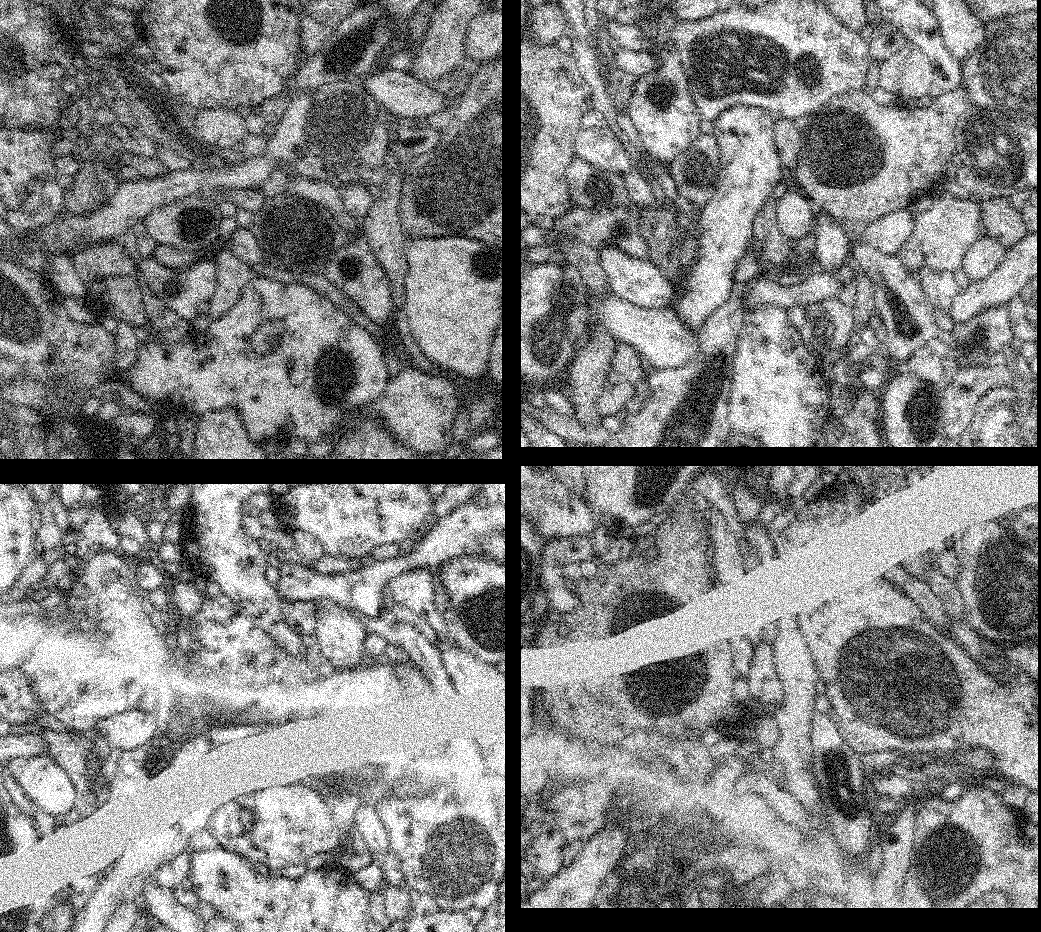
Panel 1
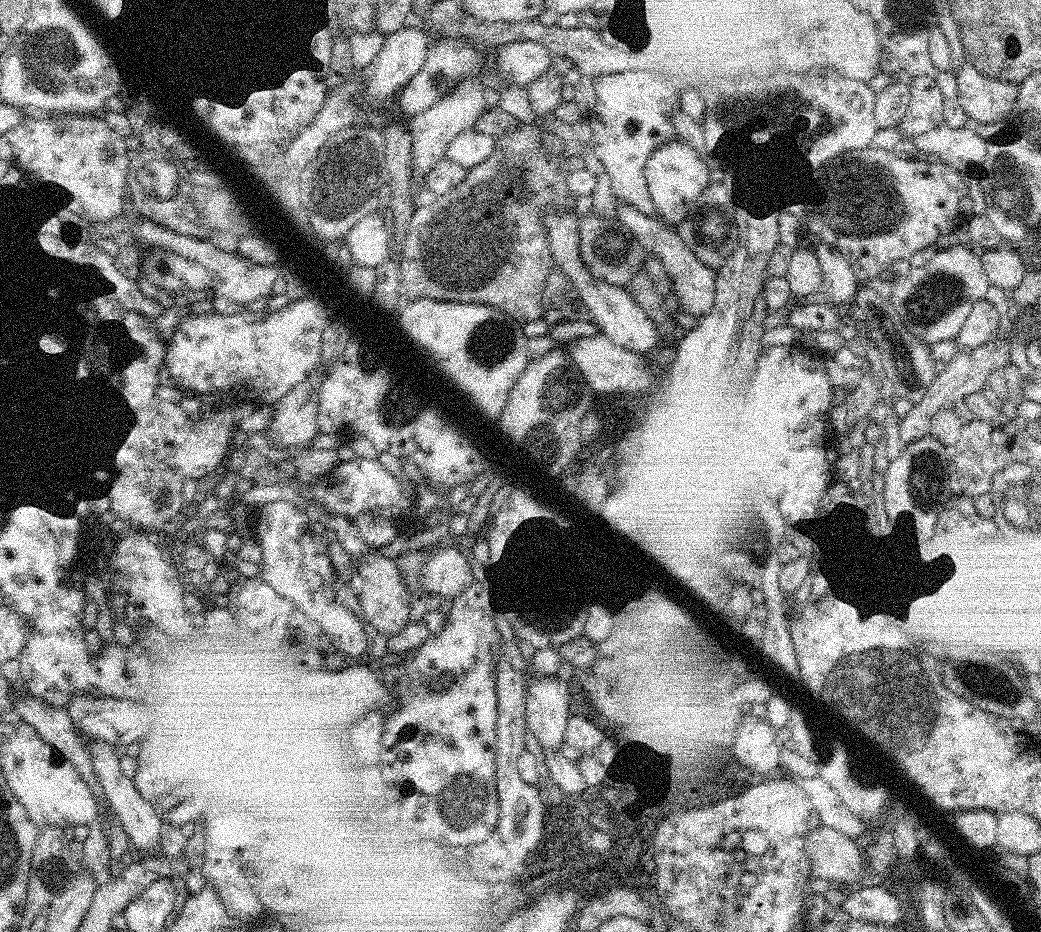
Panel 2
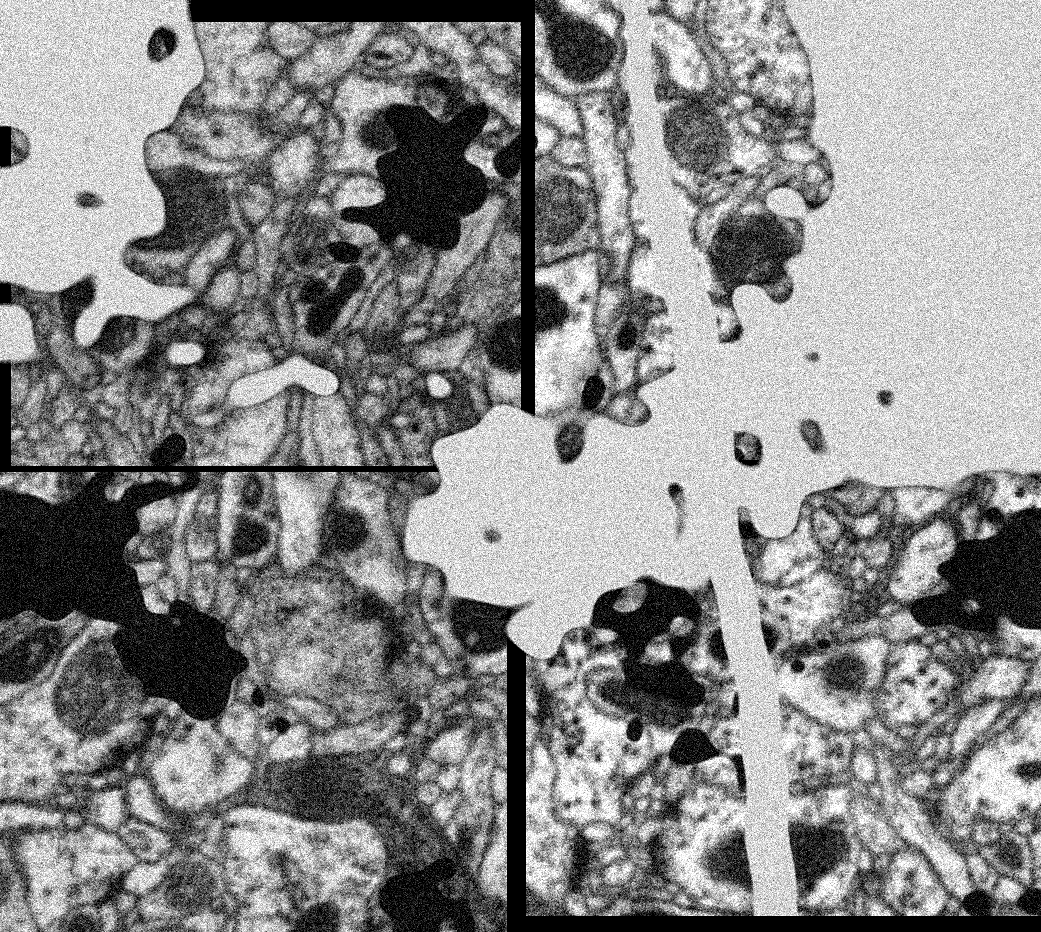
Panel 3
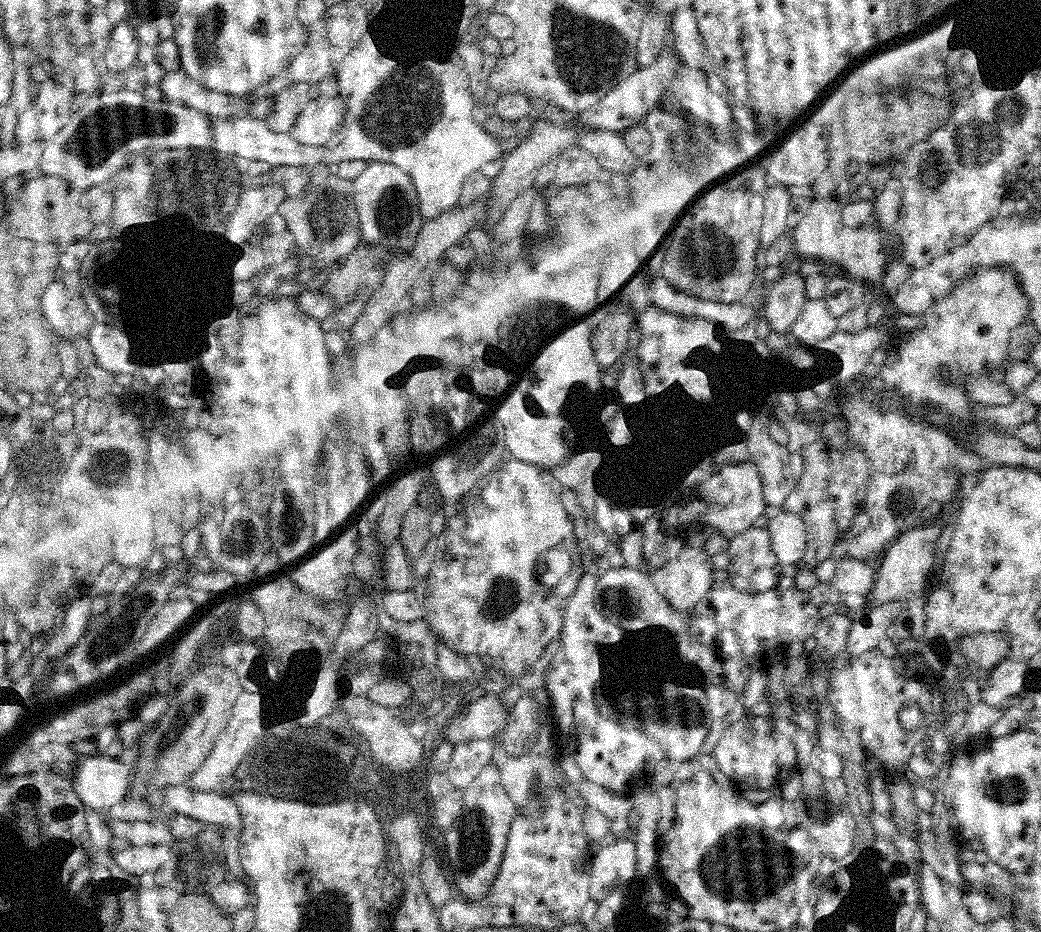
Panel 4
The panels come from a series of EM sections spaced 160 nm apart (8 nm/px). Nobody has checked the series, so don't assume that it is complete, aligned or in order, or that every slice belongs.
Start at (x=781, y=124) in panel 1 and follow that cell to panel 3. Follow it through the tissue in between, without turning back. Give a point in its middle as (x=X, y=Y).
(x=255, y=201)

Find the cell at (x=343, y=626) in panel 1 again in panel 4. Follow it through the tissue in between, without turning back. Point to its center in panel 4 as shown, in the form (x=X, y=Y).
(x=684, y=580)

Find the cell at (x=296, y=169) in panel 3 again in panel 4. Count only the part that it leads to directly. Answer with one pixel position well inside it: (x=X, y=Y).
(x=323, y=117)

